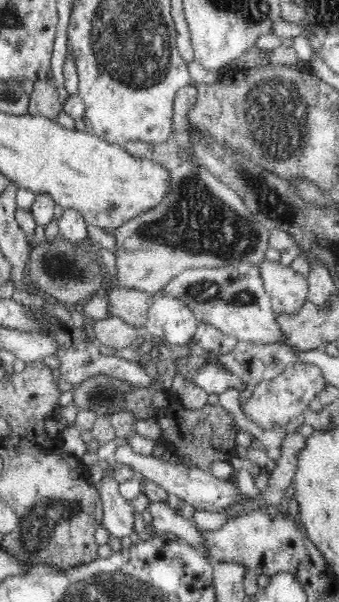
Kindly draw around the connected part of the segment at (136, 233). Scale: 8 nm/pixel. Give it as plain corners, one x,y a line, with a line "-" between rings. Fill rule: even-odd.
166,140
166,142
155,144
148,152
154,161
168,165
173,184
169,189
169,194
158,204
158,207
142,212
141,215
128,220
126,224
115,230
116,286
138,289
153,296
161,291
164,292
166,285
174,276
178,276
185,269
218,268
234,262
259,264
268,250
269,228
266,228
266,225
250,213
242,199
231,188
219,182
205,169
182,160
176,148
176,141

